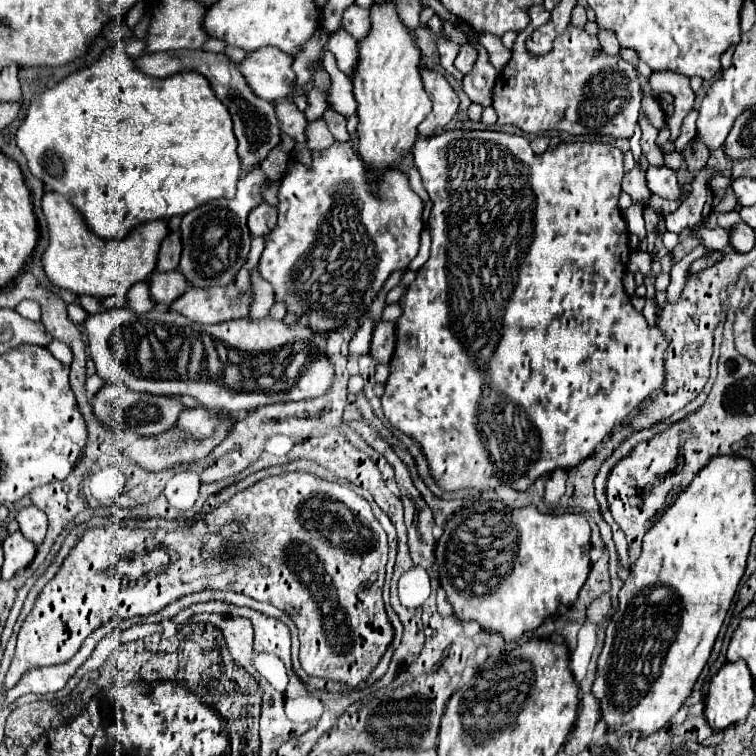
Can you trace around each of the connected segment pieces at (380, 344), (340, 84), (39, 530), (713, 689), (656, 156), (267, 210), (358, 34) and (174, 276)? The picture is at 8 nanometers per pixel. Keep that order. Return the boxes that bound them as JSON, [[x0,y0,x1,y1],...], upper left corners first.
[[370,322,394,364],[322,52,356,116],[16,506,48,544],[704,660,754,732],[640,116,664,166],[248,202,278,238],[342,4,370,40],[150,270,186,306]]

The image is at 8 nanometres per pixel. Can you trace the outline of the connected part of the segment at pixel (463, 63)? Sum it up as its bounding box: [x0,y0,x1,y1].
[454,44,478,74]

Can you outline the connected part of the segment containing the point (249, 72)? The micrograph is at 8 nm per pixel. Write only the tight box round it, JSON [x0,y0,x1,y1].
[240,46,296,102]

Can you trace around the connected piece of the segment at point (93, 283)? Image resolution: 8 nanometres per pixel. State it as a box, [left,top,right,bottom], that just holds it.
[42,192,168,298]

